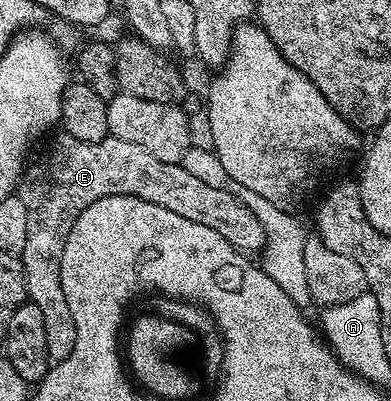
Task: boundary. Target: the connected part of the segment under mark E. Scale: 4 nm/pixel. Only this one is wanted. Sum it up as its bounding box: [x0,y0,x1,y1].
[16,133,266,332]

